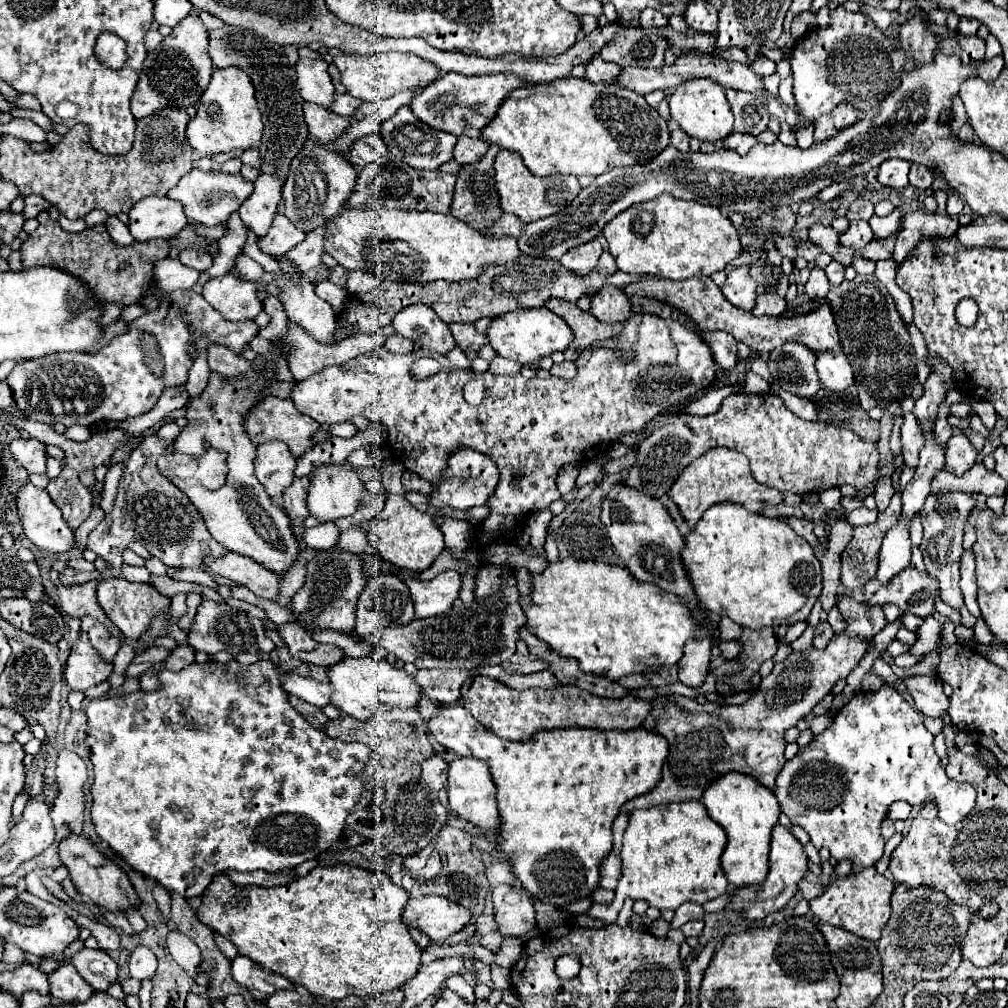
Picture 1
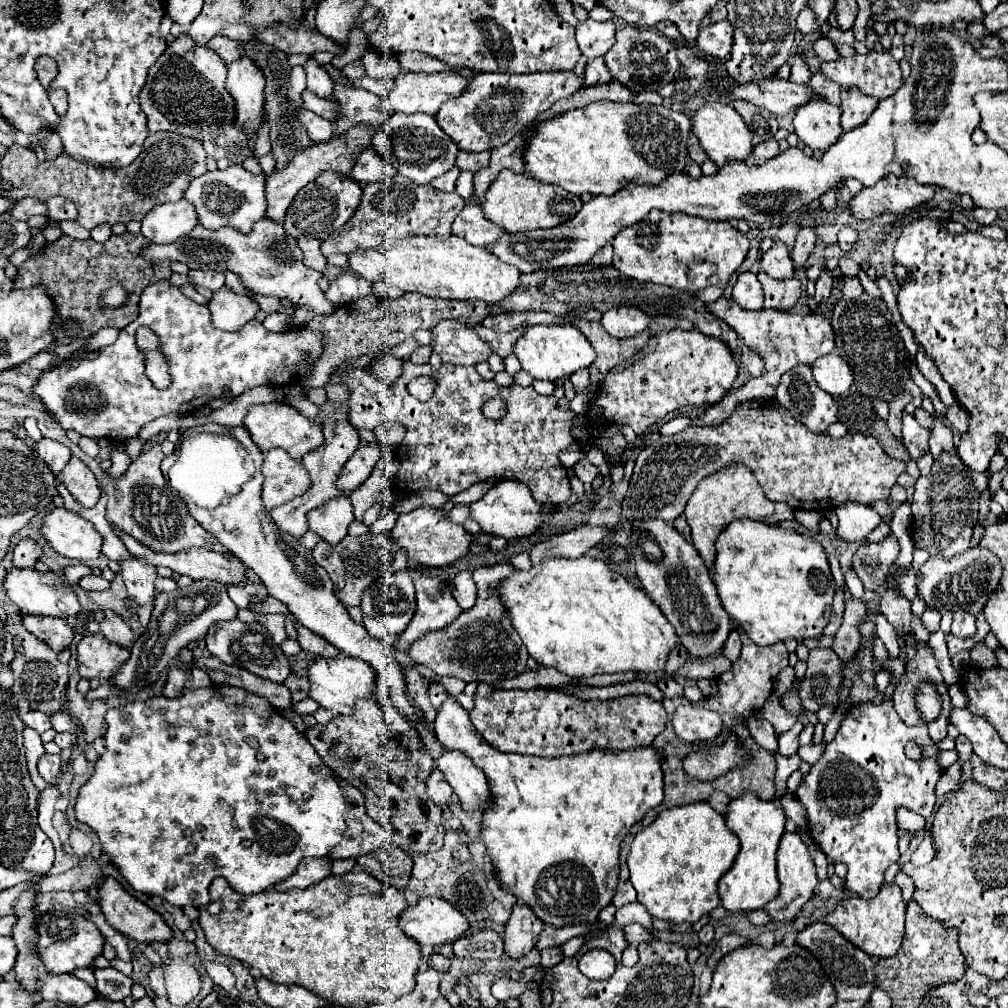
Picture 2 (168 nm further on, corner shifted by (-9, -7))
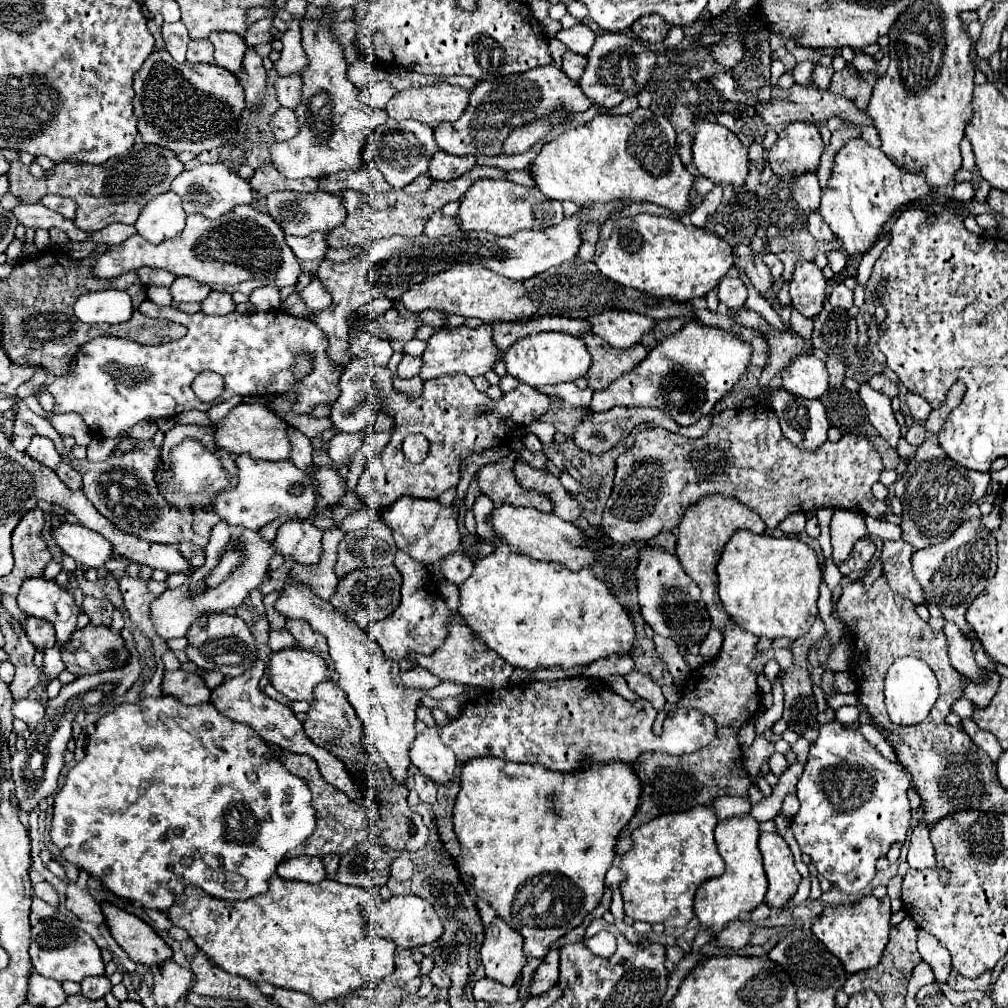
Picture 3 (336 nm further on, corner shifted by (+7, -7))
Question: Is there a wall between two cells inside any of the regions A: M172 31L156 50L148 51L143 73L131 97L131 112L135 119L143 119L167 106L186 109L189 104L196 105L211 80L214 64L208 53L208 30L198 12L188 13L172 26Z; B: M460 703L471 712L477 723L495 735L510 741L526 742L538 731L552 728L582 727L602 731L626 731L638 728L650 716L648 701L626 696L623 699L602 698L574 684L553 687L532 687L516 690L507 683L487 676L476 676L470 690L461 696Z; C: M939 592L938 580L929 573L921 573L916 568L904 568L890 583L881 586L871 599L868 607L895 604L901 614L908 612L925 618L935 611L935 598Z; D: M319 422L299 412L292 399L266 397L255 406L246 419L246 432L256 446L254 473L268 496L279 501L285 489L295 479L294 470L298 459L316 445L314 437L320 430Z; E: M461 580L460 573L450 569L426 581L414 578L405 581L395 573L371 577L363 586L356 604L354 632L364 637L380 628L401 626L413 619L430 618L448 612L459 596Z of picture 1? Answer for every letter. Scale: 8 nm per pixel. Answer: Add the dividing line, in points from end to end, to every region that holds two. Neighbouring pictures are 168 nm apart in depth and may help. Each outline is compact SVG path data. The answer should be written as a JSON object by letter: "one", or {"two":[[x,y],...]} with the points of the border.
{"A":"one","B":"one","C":"one","D":{"two":[[256,446],[270,439],[278,439],[288,447],[297,459]]},"E":{"two":[[406,581],[405,584],[408,587],[409,595],[413,602],[414,616],[416,618]]}}

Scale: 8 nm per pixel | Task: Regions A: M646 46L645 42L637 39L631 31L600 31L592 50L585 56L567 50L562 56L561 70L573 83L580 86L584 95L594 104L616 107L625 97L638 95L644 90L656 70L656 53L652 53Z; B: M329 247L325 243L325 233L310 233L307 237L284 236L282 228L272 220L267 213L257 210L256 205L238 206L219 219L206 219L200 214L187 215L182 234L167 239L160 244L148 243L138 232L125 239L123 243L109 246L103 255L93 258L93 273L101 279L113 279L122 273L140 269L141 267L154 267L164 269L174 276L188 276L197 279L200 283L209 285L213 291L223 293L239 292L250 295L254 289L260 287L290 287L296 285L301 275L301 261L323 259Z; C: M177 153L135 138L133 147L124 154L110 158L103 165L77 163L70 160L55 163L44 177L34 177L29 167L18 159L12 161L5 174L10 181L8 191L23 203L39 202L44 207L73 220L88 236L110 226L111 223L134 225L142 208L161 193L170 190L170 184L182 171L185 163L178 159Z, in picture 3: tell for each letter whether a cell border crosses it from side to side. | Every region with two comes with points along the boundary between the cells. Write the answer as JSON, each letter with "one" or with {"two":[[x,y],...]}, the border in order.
{"A":{"two":[[585,55],[586,64],[578,83]]},"B":{"two":[[285,236],[285,243],[292,253],[301,260]]},"C":{"two":[[39,201],[47,193],[67,196],[76,206],[73,220]]}}

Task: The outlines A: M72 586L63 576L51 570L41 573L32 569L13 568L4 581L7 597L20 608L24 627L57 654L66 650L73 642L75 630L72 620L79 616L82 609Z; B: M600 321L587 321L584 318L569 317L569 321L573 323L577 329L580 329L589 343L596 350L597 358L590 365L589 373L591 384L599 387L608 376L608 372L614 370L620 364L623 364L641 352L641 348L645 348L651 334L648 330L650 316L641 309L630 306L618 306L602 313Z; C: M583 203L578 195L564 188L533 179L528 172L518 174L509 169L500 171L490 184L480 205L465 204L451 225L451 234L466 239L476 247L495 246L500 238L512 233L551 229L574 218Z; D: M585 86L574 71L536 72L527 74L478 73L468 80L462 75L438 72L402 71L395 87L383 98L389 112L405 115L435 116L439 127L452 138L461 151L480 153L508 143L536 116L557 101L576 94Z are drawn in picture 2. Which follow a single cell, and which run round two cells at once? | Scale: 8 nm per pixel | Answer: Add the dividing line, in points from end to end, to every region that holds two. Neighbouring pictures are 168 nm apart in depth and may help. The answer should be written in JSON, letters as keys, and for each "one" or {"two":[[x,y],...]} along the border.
{"A":{"two":[[22,616],[24,614],[38,614],[72,619]]},"B":{"two":[[600,322],[600,325],[616,338],[627,338],[647,329]]},"C":{"two":[[480,205],[483,214],[507,233]]},"D":{"two":[[470,80],[463,93],[449,98],[438,109],[436,115]]}}

